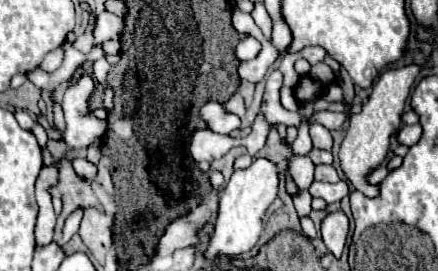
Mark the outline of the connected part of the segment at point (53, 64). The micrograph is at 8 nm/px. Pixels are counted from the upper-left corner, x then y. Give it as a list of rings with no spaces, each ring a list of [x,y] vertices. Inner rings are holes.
[[[62,48],[52,50],[52,52],[46,54],[46,58],[44,58],[44,62],[40,64],[40,68],[60,68],[62,58],[64,58],[64,50],[62,50]]]

